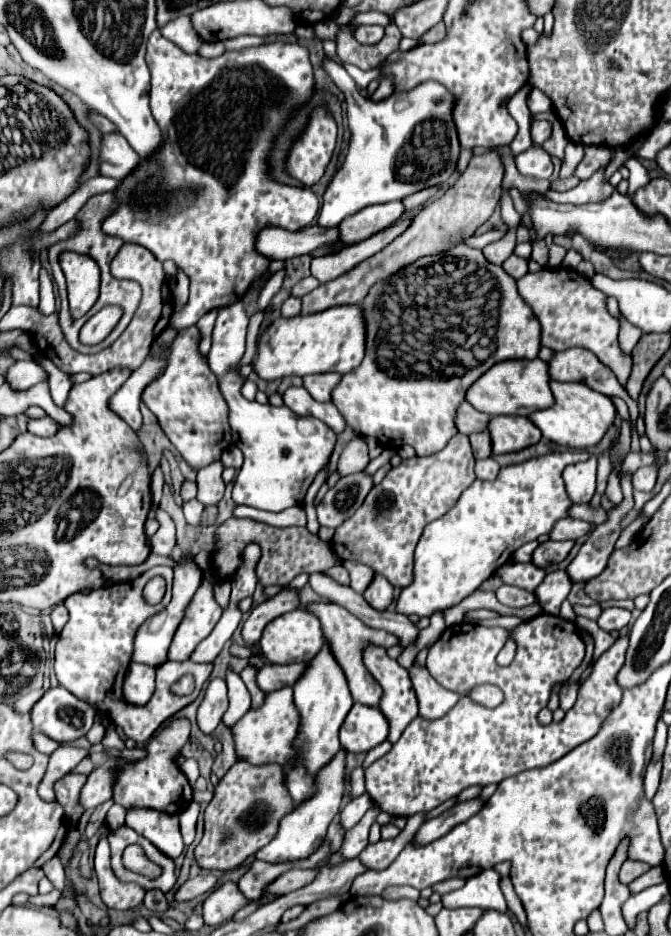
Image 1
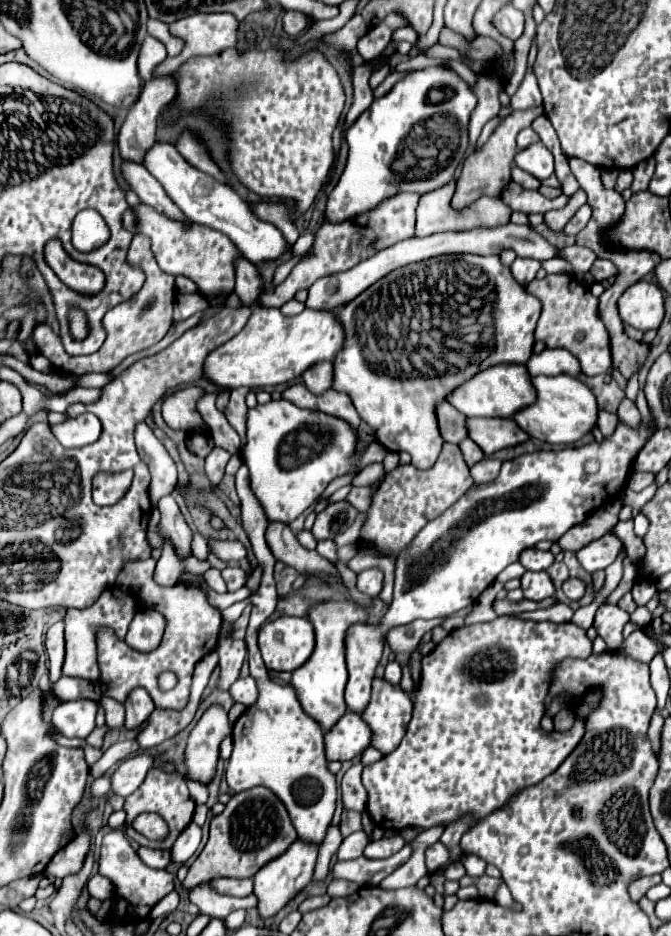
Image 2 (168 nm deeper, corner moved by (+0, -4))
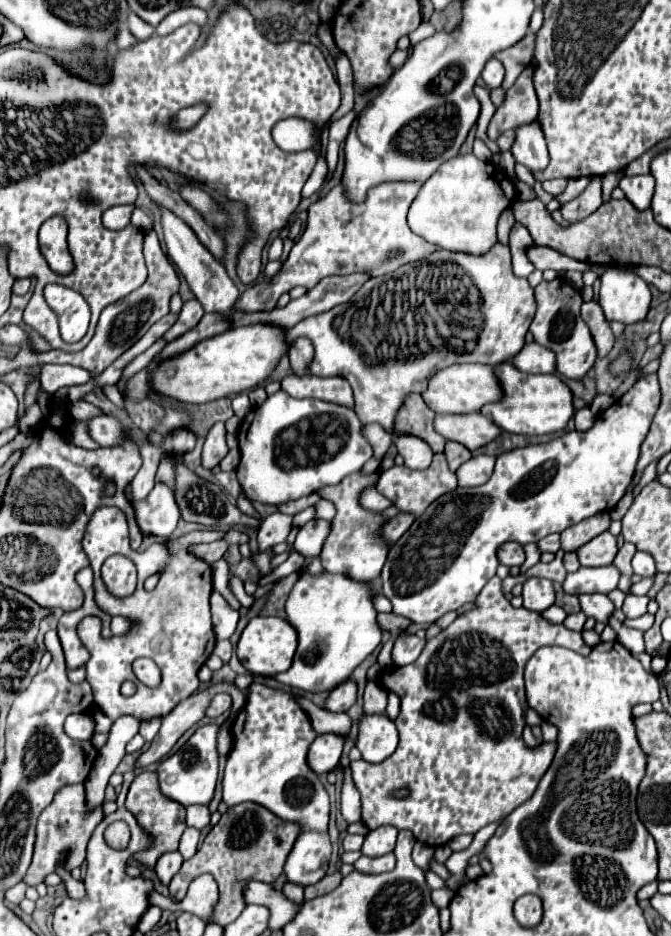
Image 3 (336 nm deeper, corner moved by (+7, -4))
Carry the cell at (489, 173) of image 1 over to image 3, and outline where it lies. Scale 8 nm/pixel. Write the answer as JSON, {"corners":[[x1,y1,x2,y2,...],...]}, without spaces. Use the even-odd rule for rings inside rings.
{"corners":[[527,67,515,81,515,85,505,93,501,107,497,107,487,135,495,141,503,131,517,129,519,125,537,119,539,103,533,89,533,67]]}

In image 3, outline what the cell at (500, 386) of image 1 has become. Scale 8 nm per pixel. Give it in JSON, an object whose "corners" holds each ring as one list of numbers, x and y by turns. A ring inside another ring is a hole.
{"corners":[[453,365,441,369,429,379,425,393,421,393,427,407,435,413,477,413,483,405,499,401,501,397,499,381,489,365]]}

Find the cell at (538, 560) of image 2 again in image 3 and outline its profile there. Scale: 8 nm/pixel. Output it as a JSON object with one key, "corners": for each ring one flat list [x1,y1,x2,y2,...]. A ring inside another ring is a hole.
{"corners":[[507,541,507,545,499,547,499,561,507,567,521,567,525,561,523,547,515,541]]}

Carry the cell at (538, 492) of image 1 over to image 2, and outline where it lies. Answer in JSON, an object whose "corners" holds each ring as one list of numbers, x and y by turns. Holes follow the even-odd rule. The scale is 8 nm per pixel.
{"corners":[[618,423,614,435,602,443,590,443,590,445,584,445,584,447,566,447,566,449,560,449,560,451,538,451,538,453,528,453,528,455,522,455,522,457,516,457,512,461,504,461,502,469,500,469,500,475,490,481,490,483,482,483,482,485,472,485,448,511,444,511,440,517,436,517,434,521,430,521,416,537,414,541,410,543,410,549,402,551,395,559,395,579,394,579,394,592,392,603,386,611,386,615,382,617,382,621,378,625,372,625,372,623,354,623,350,625,350,629,346,631,346,665,348,665,348,685,346,685,346,705,350,711,354,713,362,713,362,709,366,709,366,705,370,703,370,683,372,683,372,677,374,677,374,669,382,657,382,651,384,651,384,645,386,645,386,633,390,633,390,629,394,629,394,625,406,625,410,621,416,621,416,619,436,619,436,617,450,617,454,615,456,611,460,609,470,609,472,603,482,595,482,591,494,583,494,579,498,577,498,573,502,569,506,569,510,563,516,563,520,559,520,553,528,547,534,547,538,541,558,541,570,527,582,523,590,513,594,513,598,507,602,507,606,501,610,501,614,495,618,495,618,491,622,491,622,485,626,485,626,479,628,479,628,471,630,471,630,463,632,459,636,457,636,453,644,447,646,439,650,435,650,429,640,423,640,429,630,429,626,423],[594,459,596,461,596,471,590,473,586,469,588,461]]}

